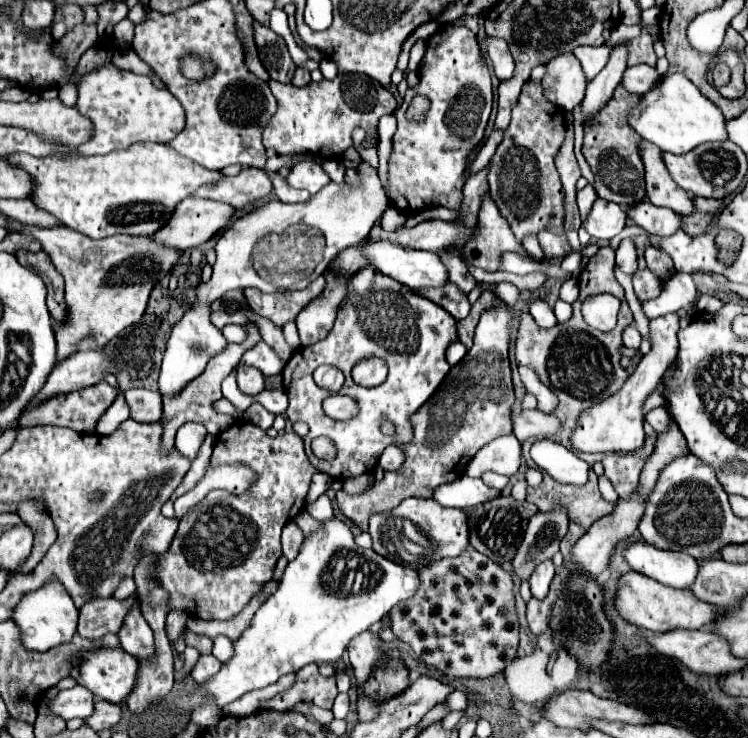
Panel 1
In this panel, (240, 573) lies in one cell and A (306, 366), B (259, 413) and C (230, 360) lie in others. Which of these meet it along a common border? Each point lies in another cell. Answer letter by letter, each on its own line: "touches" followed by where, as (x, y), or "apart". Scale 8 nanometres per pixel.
A: touches (308, 457)
B: touches (254, 424)
C: touches (227, 428)

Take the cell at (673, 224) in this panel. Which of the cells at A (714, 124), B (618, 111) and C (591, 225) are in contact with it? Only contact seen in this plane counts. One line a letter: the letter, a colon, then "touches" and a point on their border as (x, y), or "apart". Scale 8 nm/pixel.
A: apart
B: touches (636, 203)
C: touches (624, 215)

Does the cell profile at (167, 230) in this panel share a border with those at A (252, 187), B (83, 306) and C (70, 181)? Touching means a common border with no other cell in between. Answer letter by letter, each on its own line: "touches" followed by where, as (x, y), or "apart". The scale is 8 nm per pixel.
A: touches (217, 201)
B: touches (162, 245)
C: touches (169, 216)

